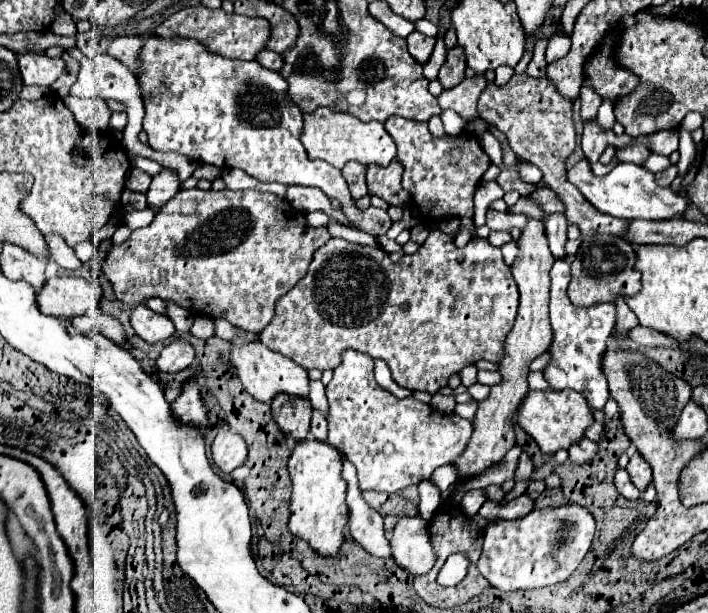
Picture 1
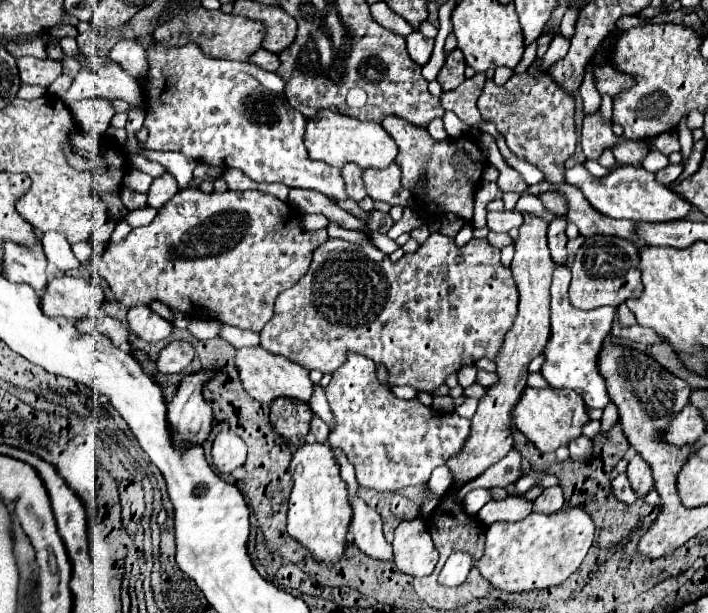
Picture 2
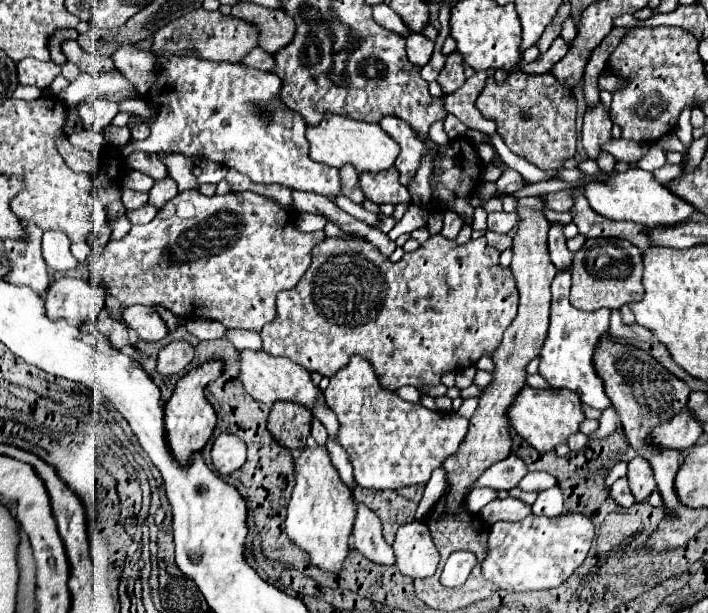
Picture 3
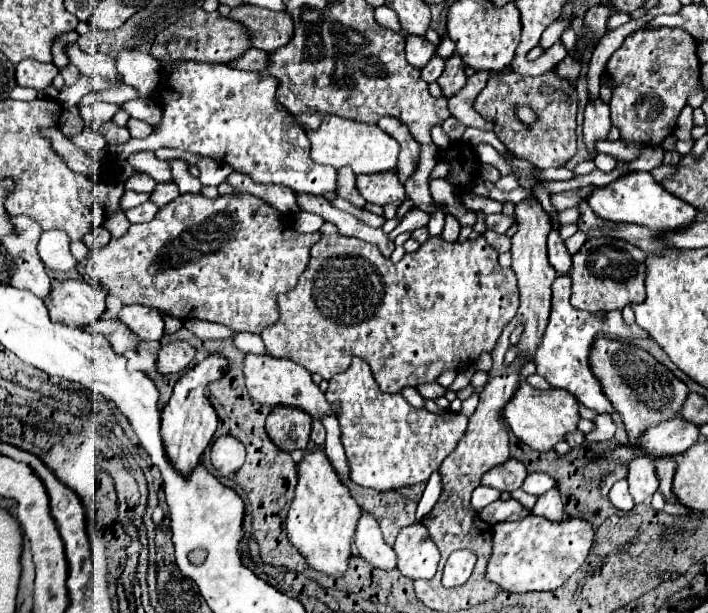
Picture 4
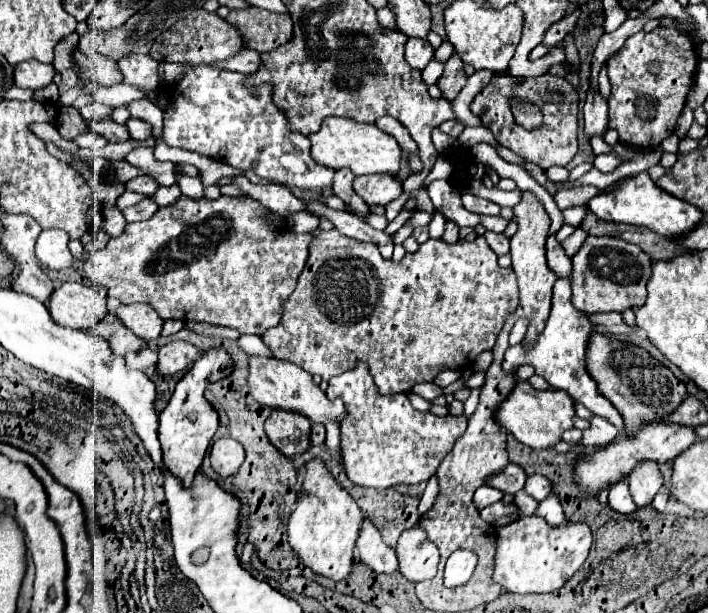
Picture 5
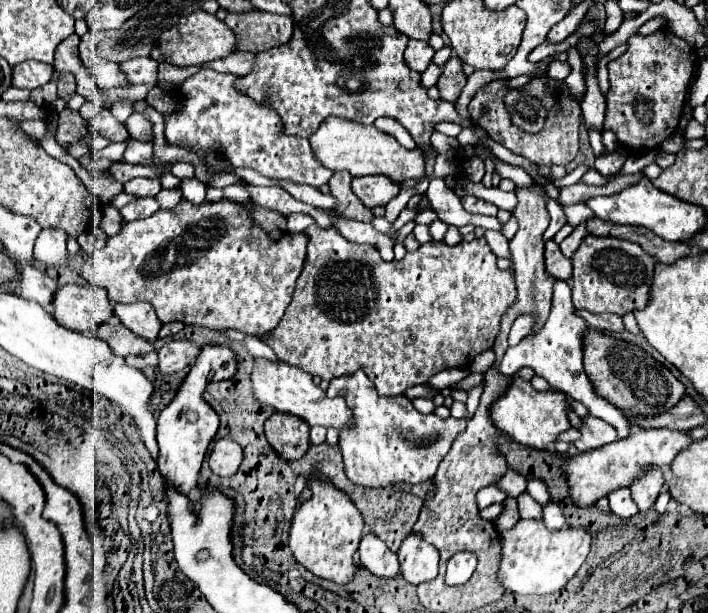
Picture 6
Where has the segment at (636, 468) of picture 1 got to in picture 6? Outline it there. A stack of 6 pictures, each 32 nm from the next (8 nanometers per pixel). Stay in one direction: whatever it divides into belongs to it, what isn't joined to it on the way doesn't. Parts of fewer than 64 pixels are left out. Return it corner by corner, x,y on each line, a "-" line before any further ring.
648,468
648,472
644,472
644,476
640,474
632,484
630,484
630,492
632,492
632,500
636,502
640,512
646,512
648,508
652,508
660,488
664,484
662,472
660,468

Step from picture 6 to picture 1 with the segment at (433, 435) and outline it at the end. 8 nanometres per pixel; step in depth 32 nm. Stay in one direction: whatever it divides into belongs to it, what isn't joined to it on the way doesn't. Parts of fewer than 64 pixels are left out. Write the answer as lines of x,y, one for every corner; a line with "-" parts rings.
344,350
342,362
334,368
334,378
326,386
328,398
328,440
336,446
358,470
358,480
362,490
376,492
398,492
410,484
418,484
424,478
430,478
438,466
452,464
468,446
474,426
470,420
460,418
458,414
442,414
430,404
410,398
396,398
390,392
382,390
374,380
374,360
358,350

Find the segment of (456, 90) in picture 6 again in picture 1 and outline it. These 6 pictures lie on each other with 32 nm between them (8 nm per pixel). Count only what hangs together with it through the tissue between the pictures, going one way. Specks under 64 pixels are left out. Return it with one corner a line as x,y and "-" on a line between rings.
454,46
446,54
446,62
440,68
438,80
444,88
452,88
464,80
464,70
466,70
466,56
462,46

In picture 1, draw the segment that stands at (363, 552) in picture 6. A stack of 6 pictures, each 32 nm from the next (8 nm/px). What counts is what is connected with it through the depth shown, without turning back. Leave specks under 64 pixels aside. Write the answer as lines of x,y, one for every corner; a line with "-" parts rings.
344,458
344,468
342,468
342,478
348,482
348,532
350,536
360,542
368,552
374,556
390,556
390,544
384,538
384,520
382,516
370,508
358,488
358,478
356,478
356,468

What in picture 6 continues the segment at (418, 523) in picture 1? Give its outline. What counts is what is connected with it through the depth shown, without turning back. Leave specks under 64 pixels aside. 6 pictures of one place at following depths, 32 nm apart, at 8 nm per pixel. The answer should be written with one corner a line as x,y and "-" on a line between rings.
410,532
404,536
398,548
398,560
402,576
412,584
434,580
438,574
436,546
428,544
420,532

